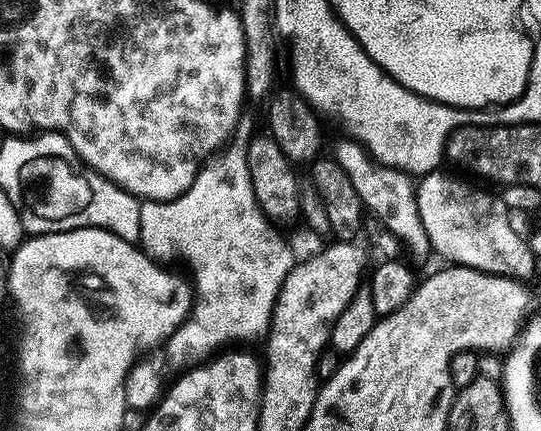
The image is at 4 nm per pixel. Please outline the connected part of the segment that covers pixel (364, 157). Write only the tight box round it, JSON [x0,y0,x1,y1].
[333,137,431,255]

